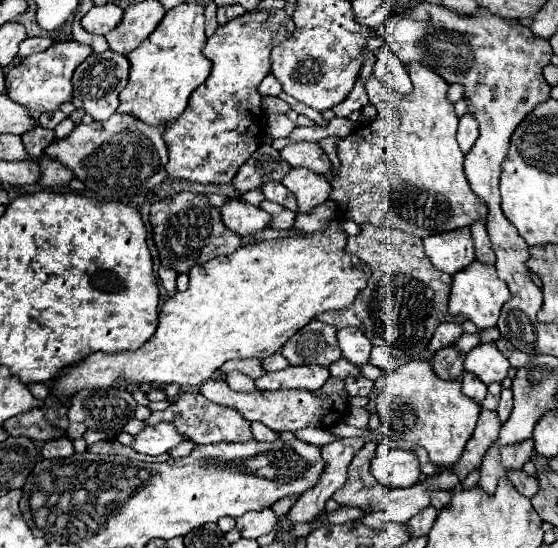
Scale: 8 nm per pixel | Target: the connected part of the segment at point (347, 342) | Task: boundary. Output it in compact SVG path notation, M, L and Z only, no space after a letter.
M343 328L337 330L337 340L343 350L343 358L347 358L351 364L367 364L371 354L371 342L365 338L365 334L359 328Z

